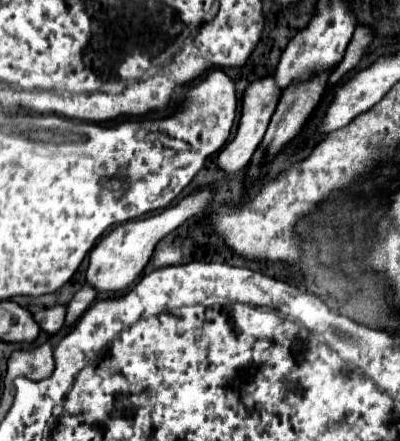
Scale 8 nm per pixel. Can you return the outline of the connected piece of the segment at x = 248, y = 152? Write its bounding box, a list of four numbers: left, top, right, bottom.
[217,73,281,173]

